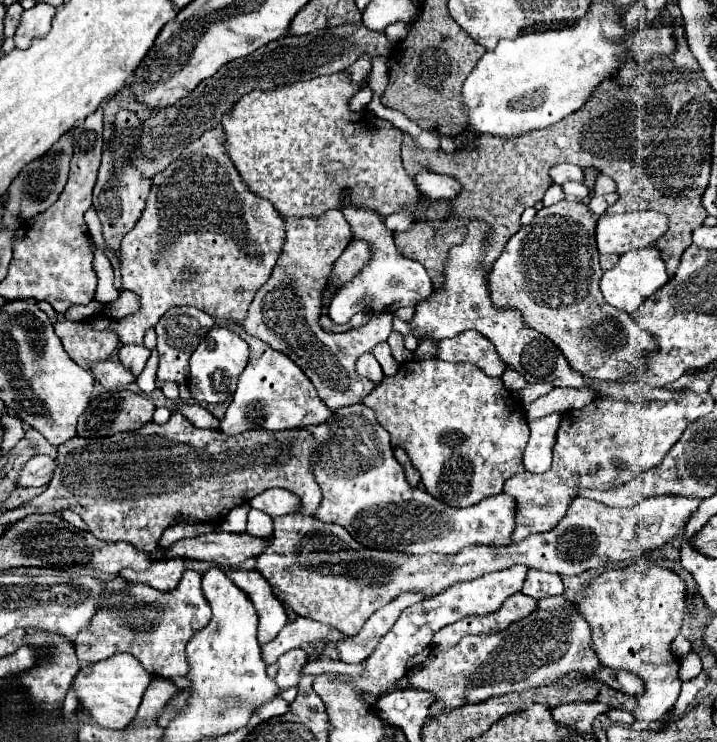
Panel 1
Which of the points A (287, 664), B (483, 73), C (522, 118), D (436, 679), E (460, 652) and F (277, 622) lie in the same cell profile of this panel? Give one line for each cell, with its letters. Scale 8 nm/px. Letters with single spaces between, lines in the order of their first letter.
A
B C
D E
F

